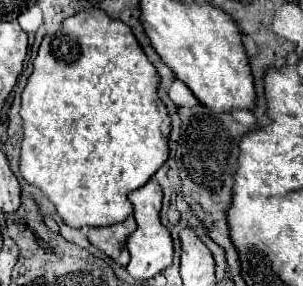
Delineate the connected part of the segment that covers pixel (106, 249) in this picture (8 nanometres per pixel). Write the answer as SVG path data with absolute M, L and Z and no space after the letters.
M129 217L121 225L113 227L91 227L89 229L89 243L103 251L107 257L111 257L117 265L125 267L129 263L129 251L125 247L127 237L135 231L135 219Z

